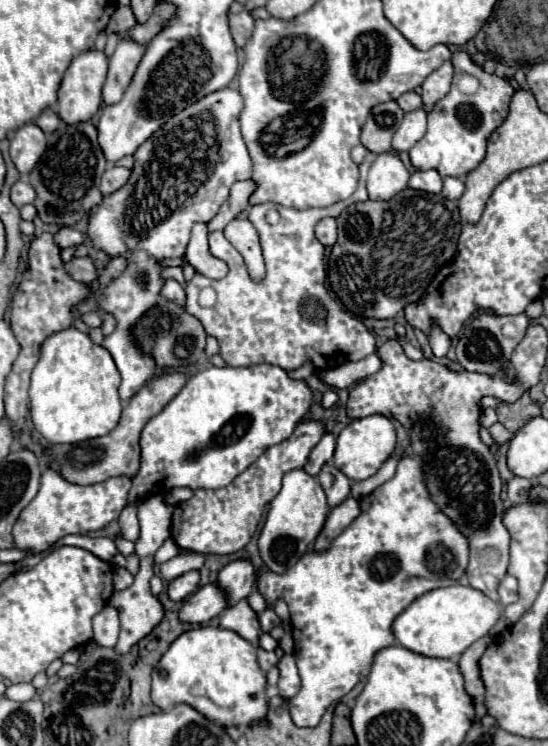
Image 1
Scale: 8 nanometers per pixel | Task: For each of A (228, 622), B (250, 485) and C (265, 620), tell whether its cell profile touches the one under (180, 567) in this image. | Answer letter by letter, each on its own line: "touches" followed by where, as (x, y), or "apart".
A: apart
B: touches (196, 552)
C: apart

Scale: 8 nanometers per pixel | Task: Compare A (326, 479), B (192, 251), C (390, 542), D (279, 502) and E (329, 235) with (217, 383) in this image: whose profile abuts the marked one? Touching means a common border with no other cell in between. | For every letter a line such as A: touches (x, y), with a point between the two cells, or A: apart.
A: apart
B: apart
C: apart
D: apart
E: apart

